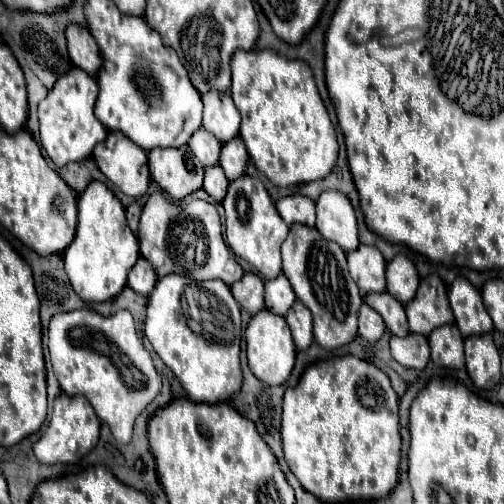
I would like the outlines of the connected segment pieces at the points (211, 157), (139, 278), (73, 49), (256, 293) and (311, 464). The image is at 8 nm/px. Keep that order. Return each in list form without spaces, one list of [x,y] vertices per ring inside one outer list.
[[[200,127],[188,141],[192,153],[196,155],[196,159],[206,167],[206,165],[216,165],[218,157],[220,157],[220,147],[222,143],[208,133],[204,127]]]
[[[140,257],[128,273],[128,287],[140,295],[150,295],[156,281],[158,281],[158,277],[156,277],[152,265],[144,257]]]
[[[68,25],[66,43],[68,43],[70,61],[76,67],[86,69],[86,73],[94,75],[96,69],[100,67],[100,51],[94,37],[88,33],[88,29],[82,25]]]
[[[244,273],[240,281],[236,281],[232,287],[234,299],[252,315],[264,309],[264,281],[256,273]]]
[[[350,357],[350,363],[346,367],[342,367],[342,371],[336,369],[334,361],[312,363],[304,371],[304,375],[300,377],[298,385],[286,389],[286,393],[284,393],[284,401],[282,401],[282,445],[284,445],[284,457],[286,457],[290,471],[296,475],[300,485],[308,493],[314,493],[320,501],[340,503],[340,501],[348,501],[348,499],[380,499],[380,497],[386,497],[398,483],[398,463],[400,463],[400,445],[402,445],[400,433],[398,433],[398,395],[390,385],[390,377],[382,369],[378,369],[376,365],[372,365],[364,359],[358,359],[358,357]]]

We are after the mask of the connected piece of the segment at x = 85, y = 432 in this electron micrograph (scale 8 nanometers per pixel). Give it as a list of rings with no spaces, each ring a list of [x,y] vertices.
[[[60,393],[54,399],[52,419],[50,427],[44,433],[44,437],[34,445],[34,453],[40,463],[76,463],[82,455],[86,455],[96,443],[98,443],[98,431],[100,431],[100,419],[94,413],[90,401],[82,395],[66,395]]]

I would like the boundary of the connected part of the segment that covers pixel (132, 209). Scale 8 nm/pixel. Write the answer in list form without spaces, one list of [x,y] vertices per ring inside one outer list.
[[[134,203],[134,205],[130,205],[128,209],[126,209],[126,215],[128,215],[128,225],[130,225],[130,229],[136,233],[138,231],[138,223],[140,223],[140,213],[142,213],[142,207],[138,205],[138,203]]]

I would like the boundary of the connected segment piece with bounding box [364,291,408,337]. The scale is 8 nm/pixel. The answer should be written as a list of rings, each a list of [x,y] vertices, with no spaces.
[[[382,291],[382,293],[364,295],[364,303],[370,305],[372,309],[376,309],[382,315],[382,319],[386,323],[386,329],[392,335],[398,335],[398,337],[408,335],[408,323],[406,323],[404,305],[400,301],[394,301],[394,297],[390,297],[390,293]]]

